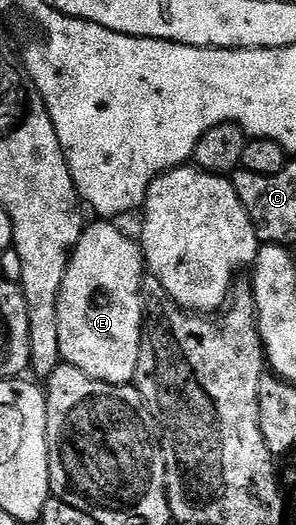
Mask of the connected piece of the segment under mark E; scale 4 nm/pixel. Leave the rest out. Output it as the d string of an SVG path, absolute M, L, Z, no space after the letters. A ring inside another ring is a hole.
M93 220L81 231L77 246L67 264L61 291L57 297L57 323L59 324L59 352L68 365L79 368L96 382L112 386L130 385L139 364L139 344L143 321L143 293L141 277L146 277L145 256L140 245L133 242L109 220Z

